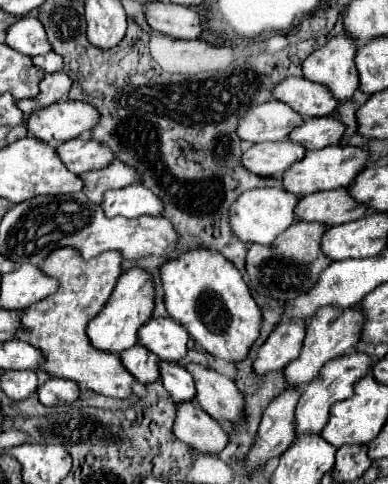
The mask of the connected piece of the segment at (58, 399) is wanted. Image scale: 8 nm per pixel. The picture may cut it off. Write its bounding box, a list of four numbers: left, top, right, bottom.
[37,378,81,406]

